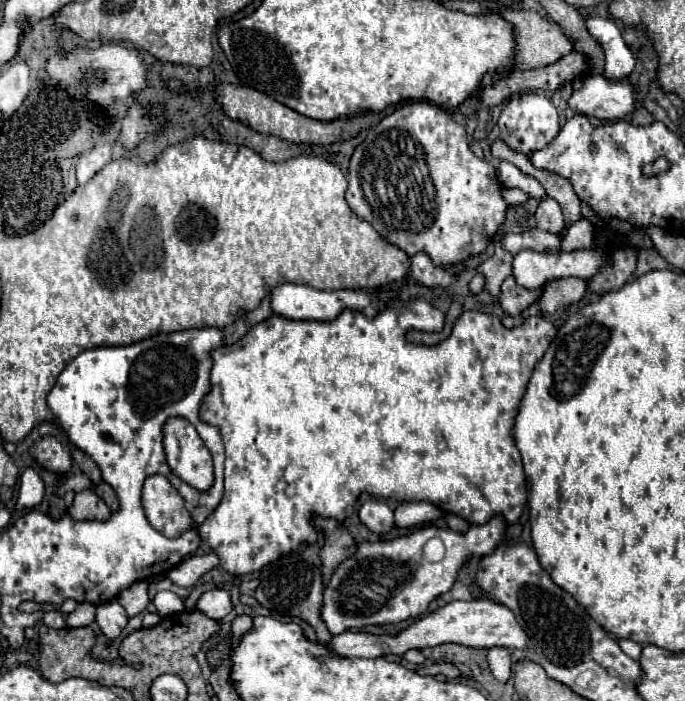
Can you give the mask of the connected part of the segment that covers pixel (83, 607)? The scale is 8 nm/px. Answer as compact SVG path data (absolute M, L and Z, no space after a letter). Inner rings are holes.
M79 603L73 613L67 615L67 627L87 627L95 621L95 605Z

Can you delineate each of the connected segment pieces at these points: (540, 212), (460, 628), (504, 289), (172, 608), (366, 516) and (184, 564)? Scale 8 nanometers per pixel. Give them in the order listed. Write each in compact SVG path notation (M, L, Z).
M545 197L539 203L539 207L535 211L535 219L537 219L537 227L543 231L559 235L565 229L565 219L561 213L561 207L551 197Z
M473 599L473 601L451 601L429 615L421 617L419 621L411 623L409 627L401 629L399 633L383 633L373 635L367 631L345 631L335 635L327 649L331 655L339 657L383 657L383 655L397 655L403 657L409 649L425 649L443 643L459 643L467 647L507 647L507 649L527 649L527 635L517 623L515 615L501 603L491 599Z
M509 276L501 283L501 295L499 295L501 309L505 311L505 315L511 315L511 317L521 315L521 311L525 311L529 305L535 303L541 291L543 289L525 289L516 283L513 276Z
M163 591L163 593L157 593L155 599L153 599L155 607L157 607L157 613L161 617L167 617L171 613L181 613L185 609L183 605L183 599L179 599L175 593L169 593L169 591Z
M371 499L367 503L363 503L363 507L359 509L359 519L363 525L367 525L375 535L385 535L393 529L393 519L391 519L391 509L377 499Z
M215 553L201 555L201 557L189 557L181 561L179 565L175 565L167 577L179 587L193 587L203 573L207 573L209 569L217 565L219 565L219 557Z

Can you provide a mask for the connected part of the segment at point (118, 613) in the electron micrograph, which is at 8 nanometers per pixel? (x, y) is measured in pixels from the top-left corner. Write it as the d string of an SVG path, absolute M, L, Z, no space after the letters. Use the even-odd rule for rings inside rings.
M113 599L113 601L107 601L107 603L101 603L97 605L97 623L103 631L103 635L113 641L115 637L121 635L123 627L127 625L127 613L125 609Z

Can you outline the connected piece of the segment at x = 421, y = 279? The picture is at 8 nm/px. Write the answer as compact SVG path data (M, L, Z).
M417 253L411 257L411 269L409 269L409 275L407 275L409 281L415 281L423 287L447 287L451 285L457 275L445 271L443 267L437 267L437 265L431 265L431 259L429 255L425 253Z

